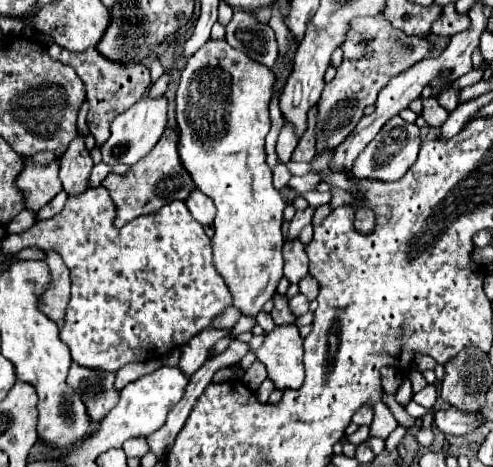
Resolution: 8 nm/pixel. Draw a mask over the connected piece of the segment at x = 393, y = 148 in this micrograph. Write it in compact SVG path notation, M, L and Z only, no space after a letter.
M402 117L390 119L386 127L366 145L366 151L358 155L354 161L352 175L356 179L374 179L374 181L398 181L414 163L420 149L420 129L416 125L408 125Z

